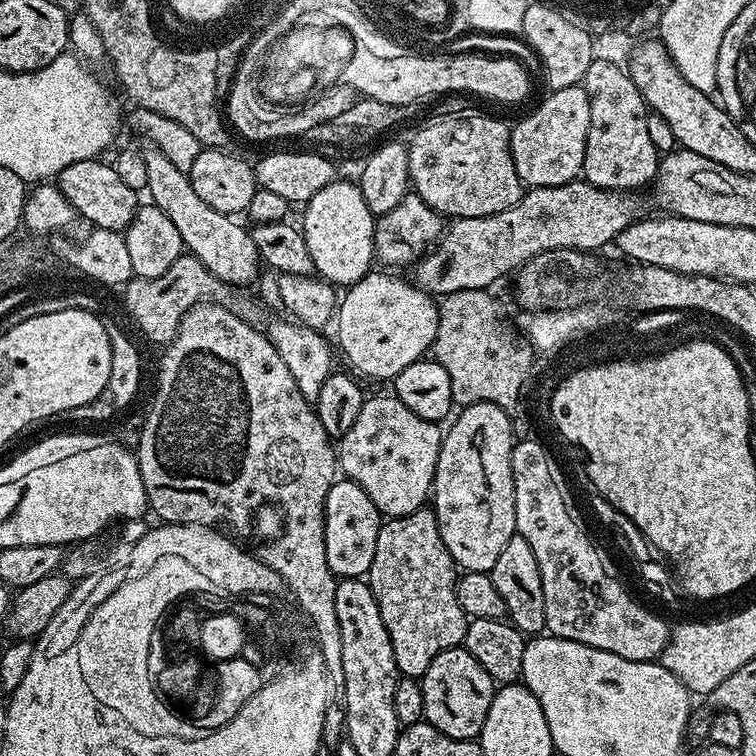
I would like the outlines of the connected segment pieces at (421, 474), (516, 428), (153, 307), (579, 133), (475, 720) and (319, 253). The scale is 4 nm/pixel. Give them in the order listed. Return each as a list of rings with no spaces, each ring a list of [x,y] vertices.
[[[395,394],[369,395],[358,418],[338,440],[338,468],[374,502],[381,517],[405,516],[425,507],[432,495],[432,483],[444,432],[435,420],[418,418]]]
[[[479,288],[443,297],[438,304],[438,328],[430,352],[442,370],[450,374],[452,399],[457,405],[490,402],[512,419],[513,433],[524,438],[529,435],[528,416],[520,405],[520,391],[532,372],[534,349],[518,328],[516,333],[507,310],[492,294]]]
[[[185,254],[178,258],[178,262],[174,262],[174,266],[170,266],[170,270],[166,270],[166,274],[162,274],[162,278],[149,280],[133,278],[128,281],[123,292],[124,304],[128,307],[137,330],[150,343],[167,346],[178,334],[178,326],[182,318],[194,305],[208,301],[227,305],[230,288],[214,274],[210,274],[210,270],[206,270],[206,266],[198,262],[198,258]]]
[[[582,86],[575,88],[557,88],[547,93],[549,96],[533,110],[510,128],[512,138],[512,157],[514,170],[518,170],[521,184],[528,188],[542,186],[562,186],[577,179],[584,170],[586,154],[586,134],[590,130],[590,98]]]
[[[464,647],[451,648],[438,654],[438,658],[434,658],[434,662],[430,662],[424,671],[420,685],[424,720],[427,723],[450,738],[476,740],[479,737],[486,714],[490,714],[490,702],[496,696],[497,685]]]
[[[337,178],[322,186],[314,198],[303,205],[302,231],[310,258],[314,258],[316,272],[333,286],[351,286],[367,276],[374,264],[374,230],[377,217],[373,216],[366,198],[362,198],[359,183]]]

